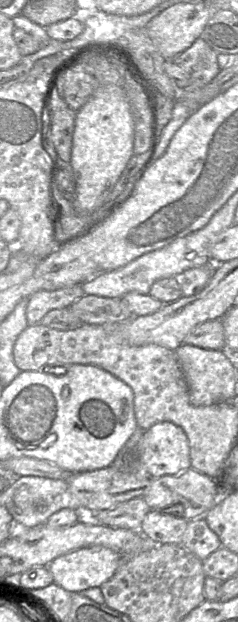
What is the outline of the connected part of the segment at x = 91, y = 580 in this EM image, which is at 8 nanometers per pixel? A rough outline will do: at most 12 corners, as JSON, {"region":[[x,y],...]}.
{"region":[[90,546],[47,567],[56,585],[79,593],[108,581],[121,557]]}

